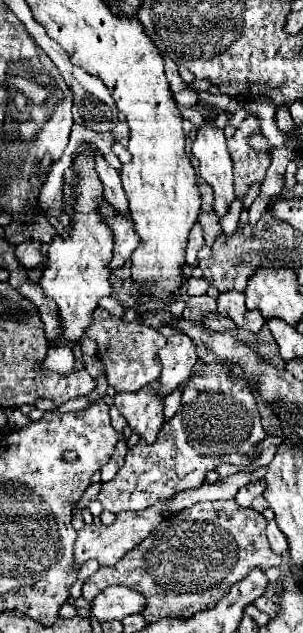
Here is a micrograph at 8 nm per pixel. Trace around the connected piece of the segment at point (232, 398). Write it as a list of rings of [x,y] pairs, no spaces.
[[[229,363],[205,365],[205,369],[185,385],[181,409],[165,423],[157,441],[147,443],[139,439],[137,445],[127,451],[117,475],[103,483],[97,499],[107,511],[117,515],[123,509],[151,507],[151,485],[201,487],[205,475],[221,463],[249,465],[245,453],[265,437],[265,429],[261,427],[257,399],[247,387],[247,381],[243,377],[231,377]]]

